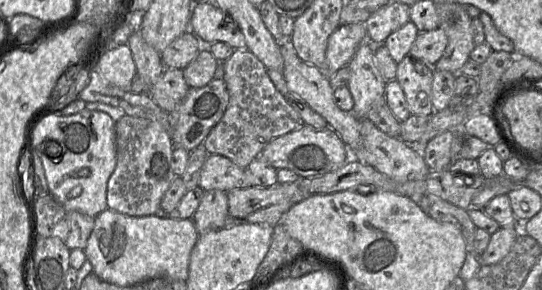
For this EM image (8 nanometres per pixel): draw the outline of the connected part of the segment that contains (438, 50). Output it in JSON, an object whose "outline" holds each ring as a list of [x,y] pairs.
{"outline":[[[440,27],[429,31],[419,31],[409,55],[429,65],[435,65],[444,54],[447,44],[447,36]]]}

